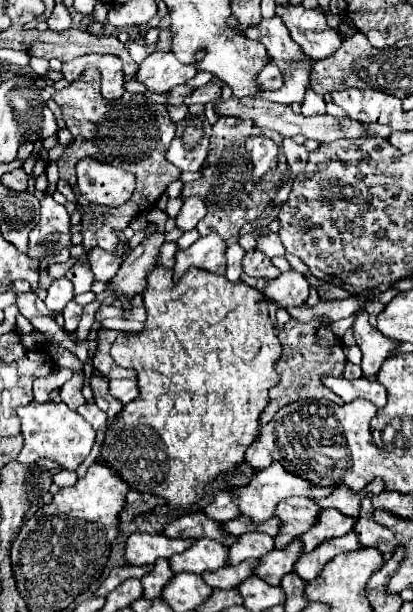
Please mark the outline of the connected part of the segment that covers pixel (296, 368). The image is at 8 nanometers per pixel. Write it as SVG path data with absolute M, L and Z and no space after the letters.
M291 319L285 325L285 329L279 331L279 341L283 345L283 355L277 363L277 373L281 375L281 381L269 391L271 403L261 415L261 425L265 425L271 417L275 417L275 413L281 407L285 407L287 403L293 403L293 401L327 399L327 401L333 401L335 405L343 405L343 399L337 397L331 389L327 389L321 383L321 377L325 377L325 375L341 377L345 363L347 363L347 357L343 353L343 341L333 335L333 331L329 329L329 321L321 319L321 321L299 323L299 321Z

